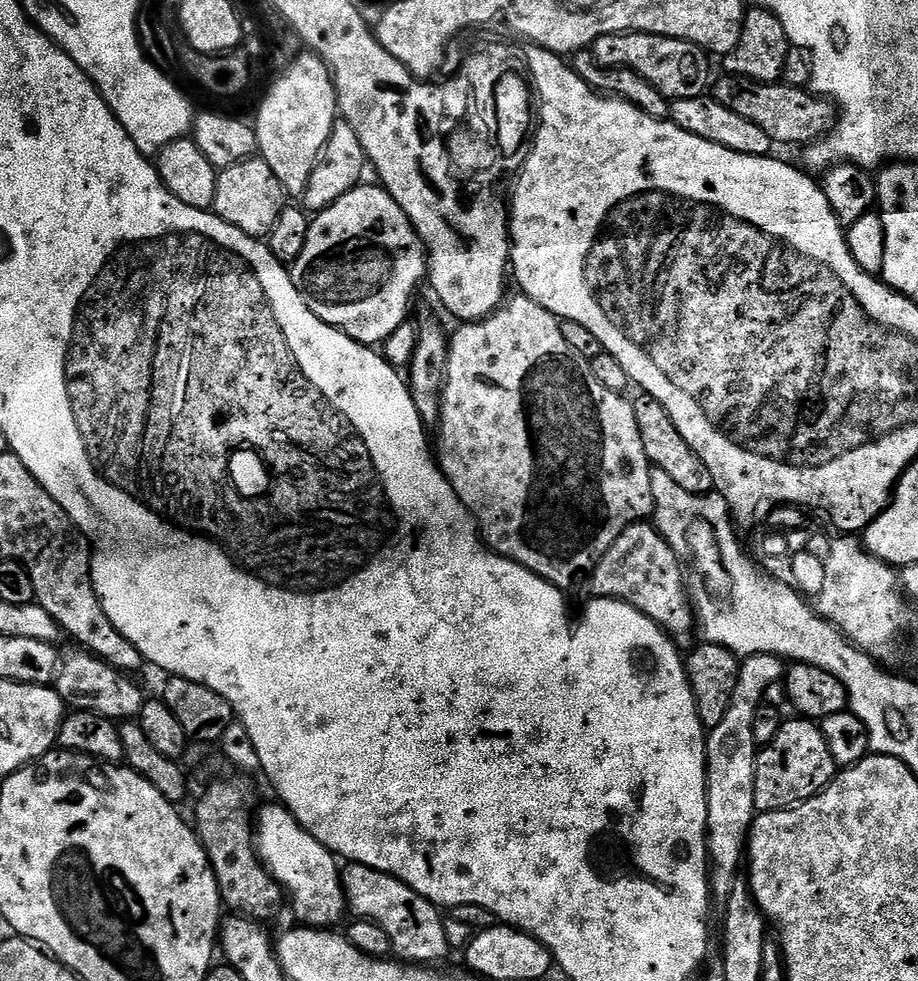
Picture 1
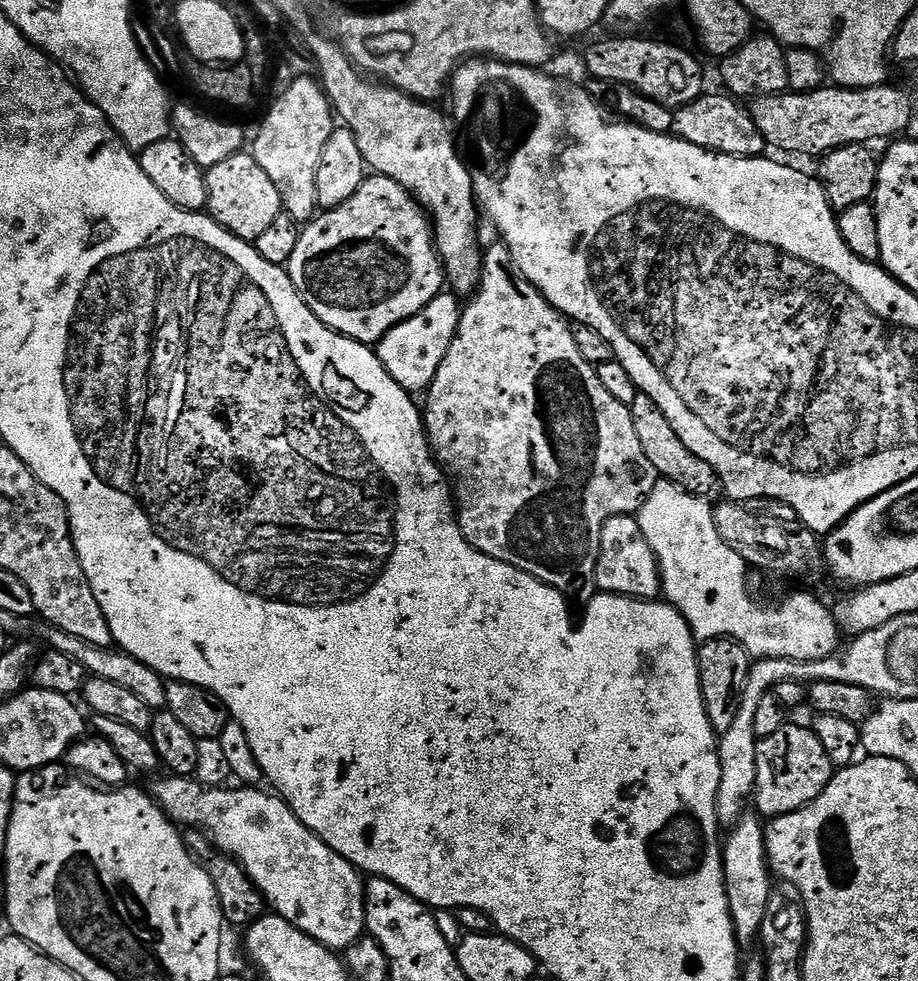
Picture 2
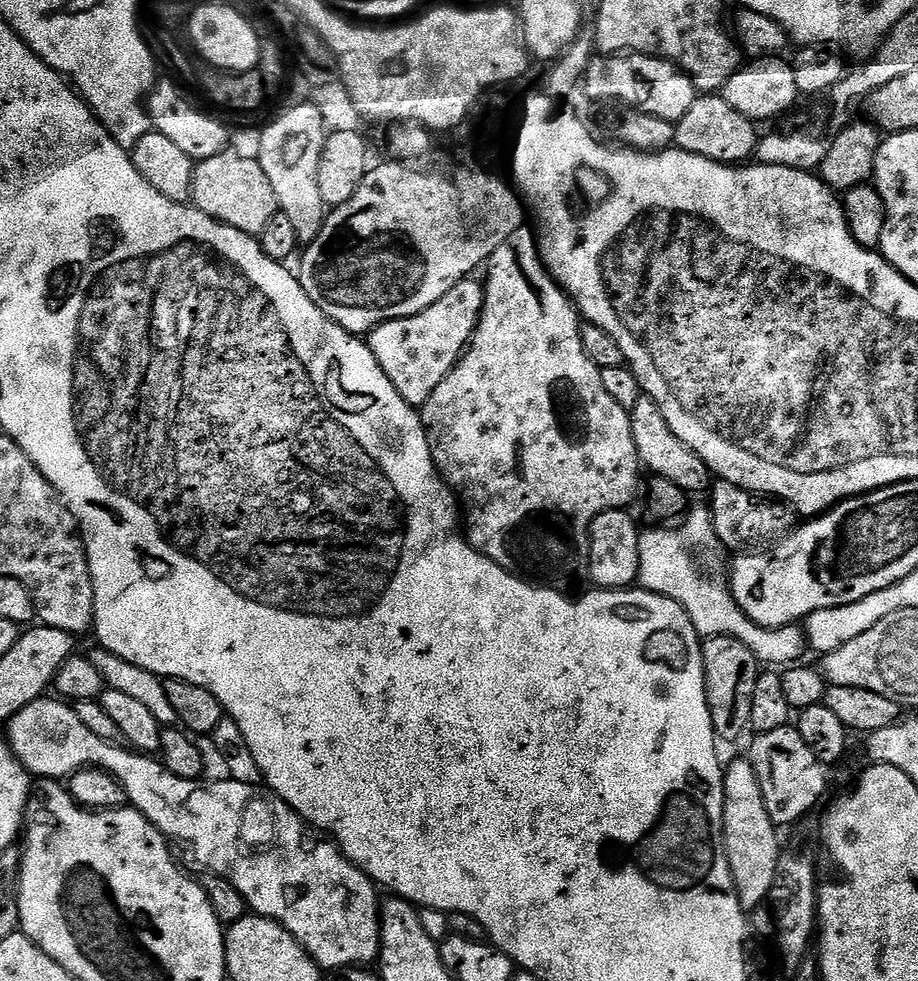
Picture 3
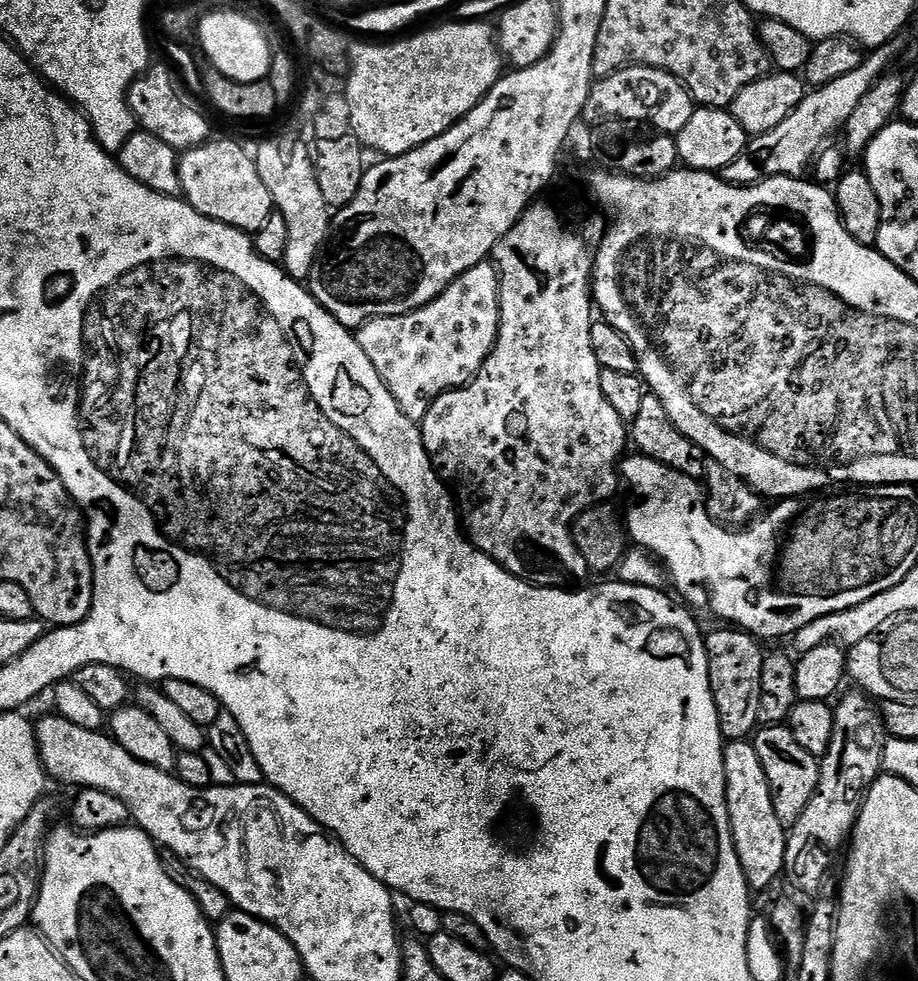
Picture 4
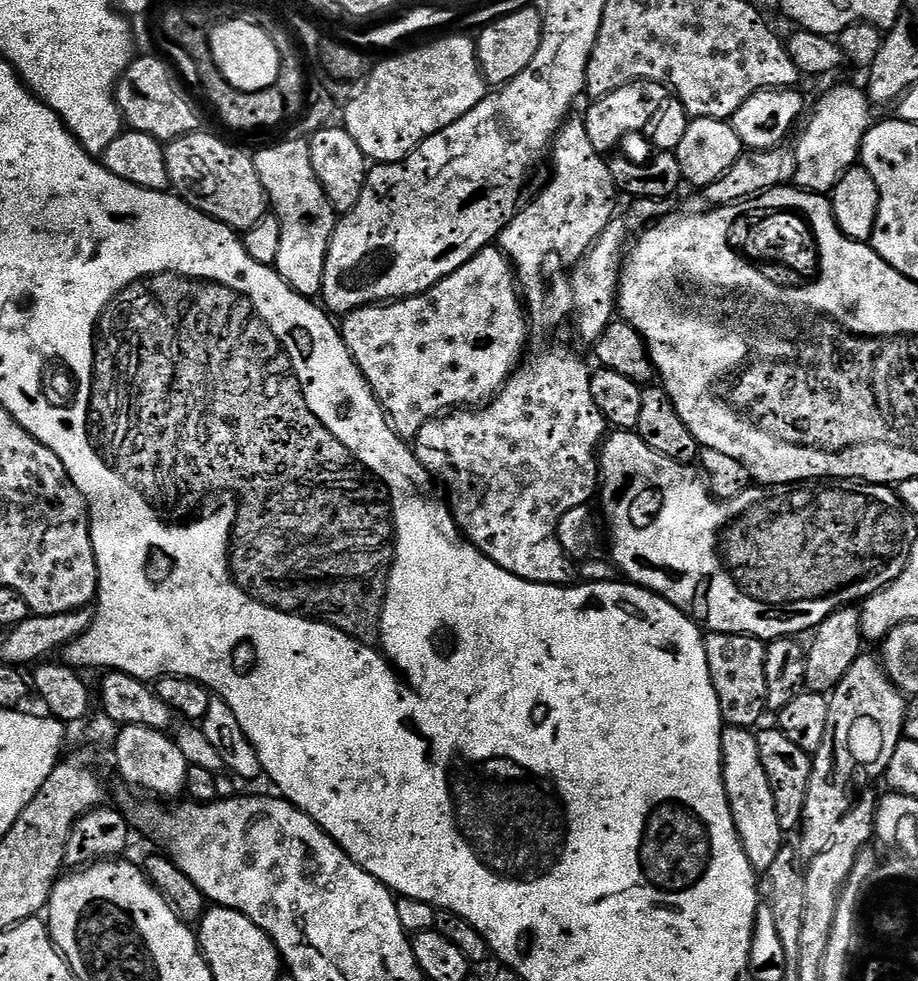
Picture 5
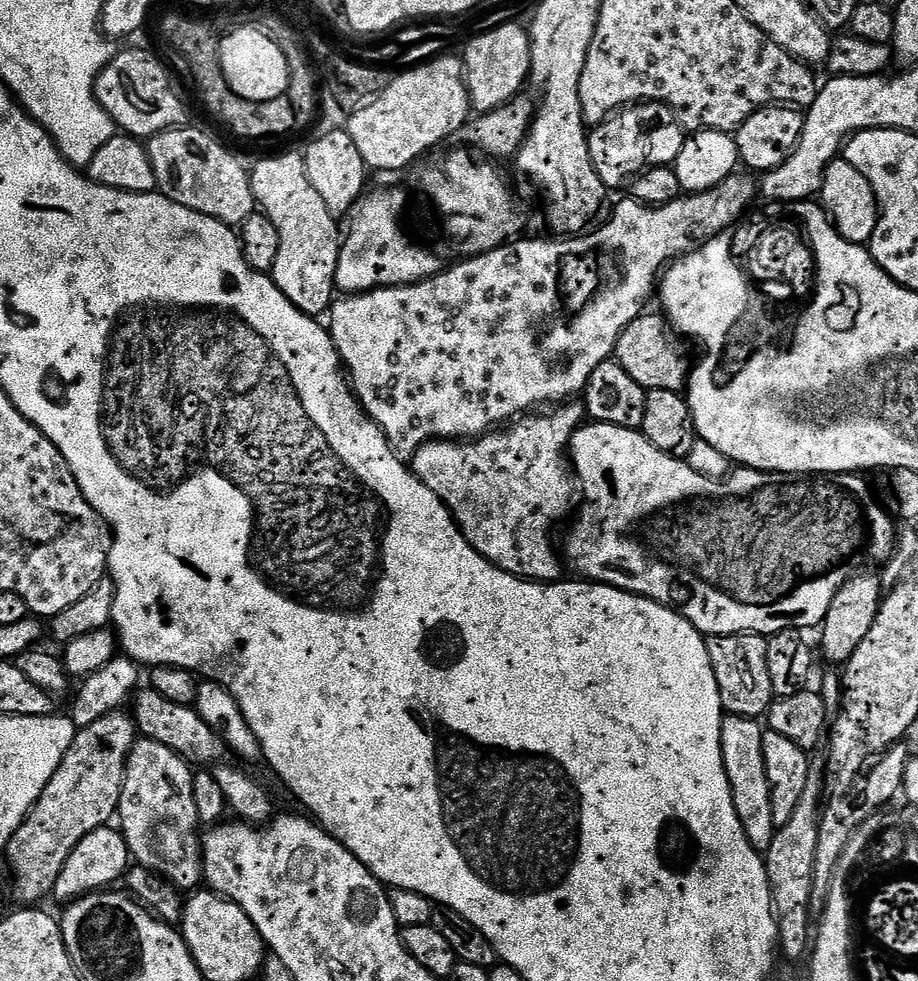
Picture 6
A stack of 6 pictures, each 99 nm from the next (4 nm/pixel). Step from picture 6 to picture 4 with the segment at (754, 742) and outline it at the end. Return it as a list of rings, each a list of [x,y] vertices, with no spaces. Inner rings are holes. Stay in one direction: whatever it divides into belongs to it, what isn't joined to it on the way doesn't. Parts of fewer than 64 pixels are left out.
[[[751,739],[730,740],[724,745],[724,797],[742,874],[749,889],[753,893],[760,892],[781,879],[788,834],[782,822],[778,822],[778,814],[774,814],[766,770],[762,770],[762,758],[758,758],[758,750]]]

